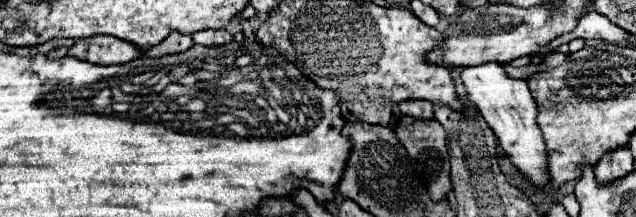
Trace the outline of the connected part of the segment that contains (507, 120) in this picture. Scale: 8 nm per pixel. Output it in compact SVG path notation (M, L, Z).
M490 62L490 68L472 68L462 70L462 84L466 88L468 100L474 102L488 122L488 126L494 130L494 134L500 140L500 146L510 156L512 164L528 176L538 188L542 188L548 182L548 170L546 170L546 144L542 140L540 128L536 126L536 102L530 94L530 88L526 80L510 78L504 70L504 64Z

